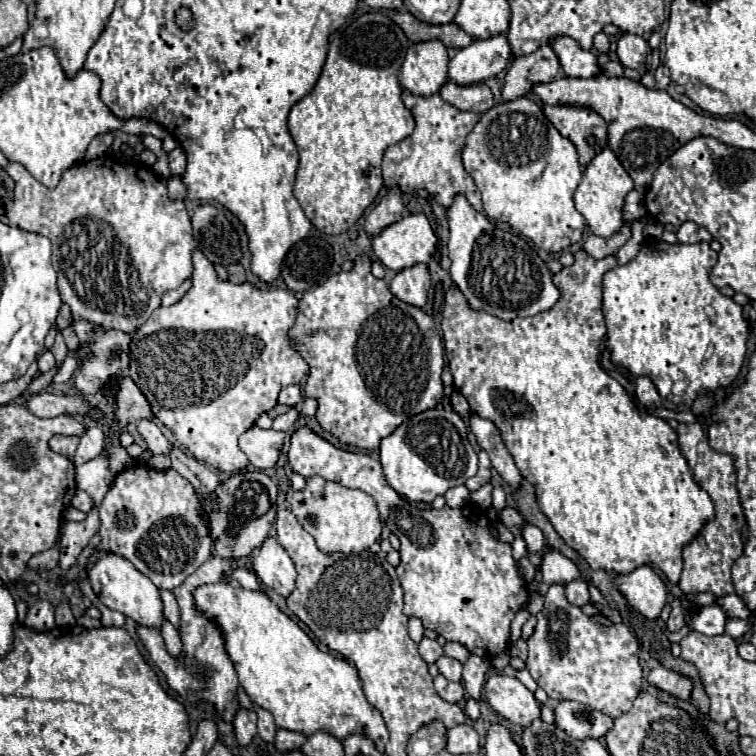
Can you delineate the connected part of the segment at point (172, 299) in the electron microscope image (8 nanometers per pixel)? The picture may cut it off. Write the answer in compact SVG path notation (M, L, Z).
M187 279L187 281L183 281L177 289L171 289L171 291L167 291L165 295L163 295L163 301L161 301L161 305L165 305L165 307L169 307L169 305L173 305L173 303L177 303L187 291L189 291L189 287L191 287L191 281Z

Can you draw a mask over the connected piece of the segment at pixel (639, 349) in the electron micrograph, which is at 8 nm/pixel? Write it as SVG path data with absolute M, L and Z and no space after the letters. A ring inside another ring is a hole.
M649 241L627 265L619 265L603 275L603 315L607 323L605 347L611 353L611 361L633 375L647 375L655 383L659 395L677 405L691 405L697 395L731 385L745 359L749 325L743 317L743 307L733 299L723 297L719 289L711 285L709 271L715 261L717 253L709 243L671 245L665 241ZM681 379L687 381L689 387L685 393L673 395L673 383Z

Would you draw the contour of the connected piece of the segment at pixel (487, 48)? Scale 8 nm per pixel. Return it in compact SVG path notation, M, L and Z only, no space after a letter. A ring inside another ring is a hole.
M505 35L477 39L469 47L457 51L449 61L449 79L457 85L471 85L501 73L511 57Z

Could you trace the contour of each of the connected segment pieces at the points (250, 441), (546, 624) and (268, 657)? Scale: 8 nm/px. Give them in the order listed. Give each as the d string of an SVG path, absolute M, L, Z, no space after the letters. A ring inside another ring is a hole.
M255 425L241 435L239 447L245 451L253 467L269 469L275 467L279 453L285 445L285 439L287 439L285 431L275 431L275 429L265 431Z
M551 585L545 593L543 613L537 615L537 625L527 641L529 657L525 661L529 673L551 699L573 699L585 703L609 717L627 713L641 689L641 665L639 665L639 641L635 633L623 623L615 625L607 619L607 627L601 617L583 615L581 607L575 607L565 597L565 585ZM563 611L565 617L557 617Z
M219 581L197 587L193 599L195 609L223 631L225 651L235 665L239 685L257 707L273 713L277 727L305 735L325 729L337 739L359 731L373 739L383 753L389 732L381 713L367 703L357 669L341 657L319 651L307 633L269 595Z

